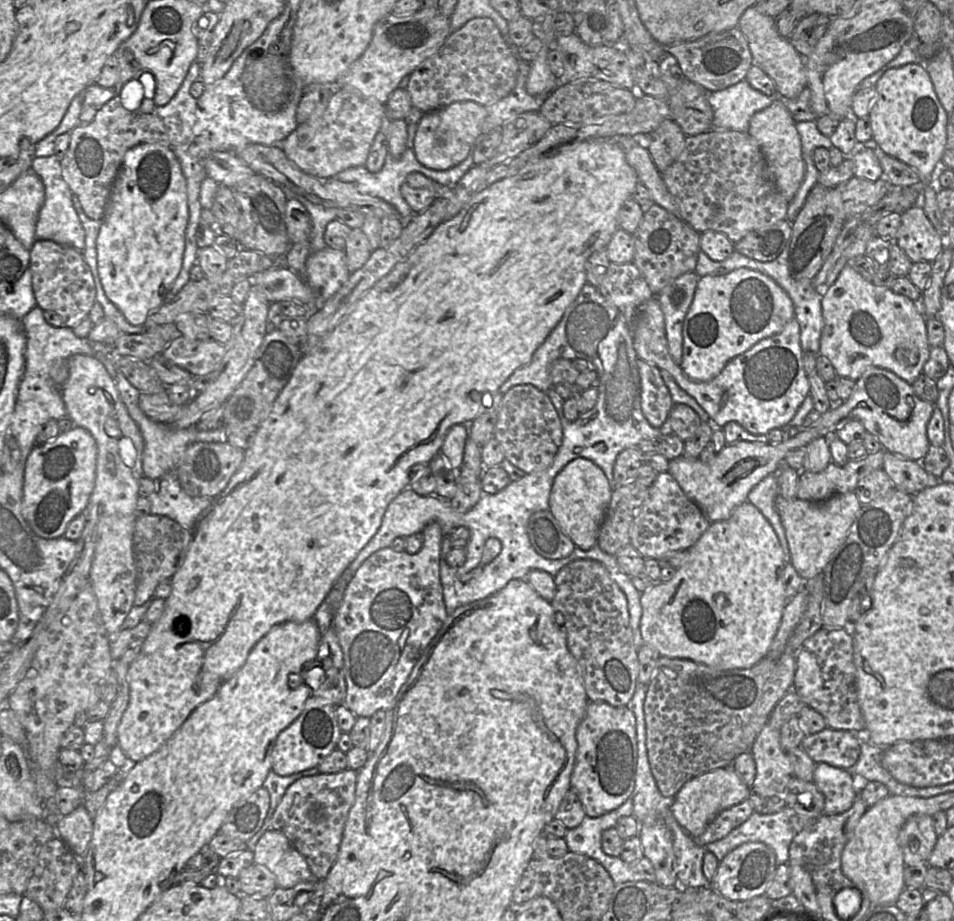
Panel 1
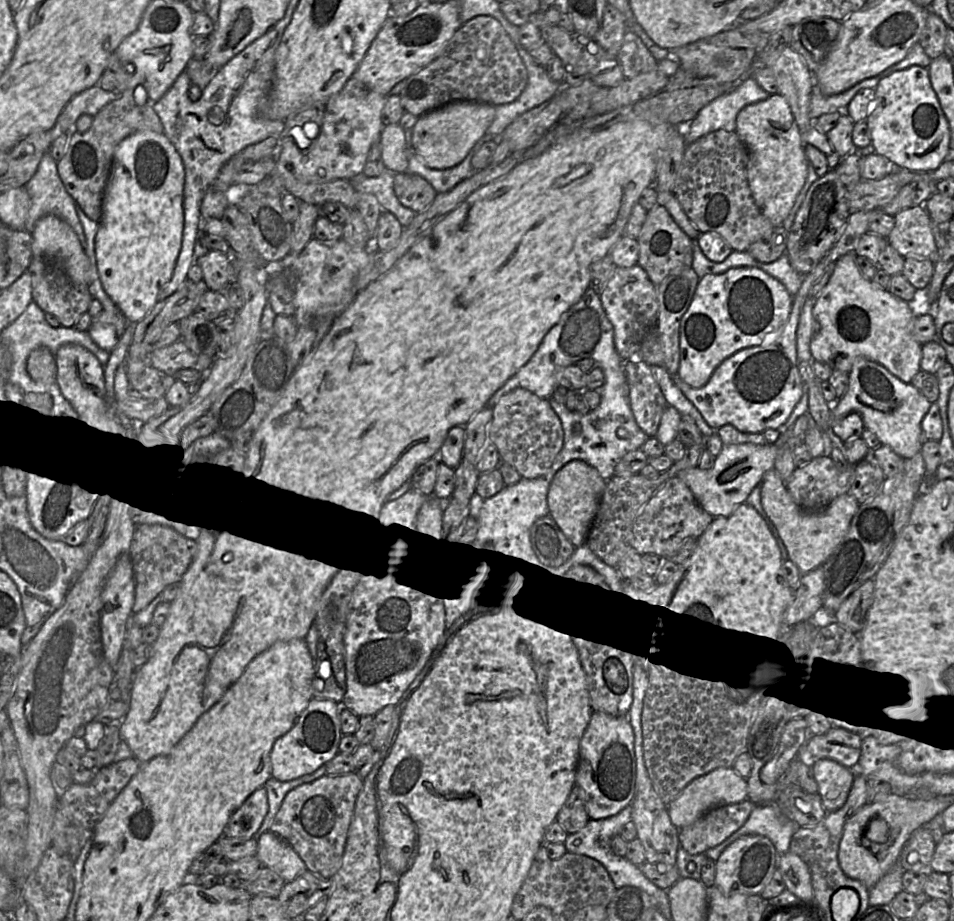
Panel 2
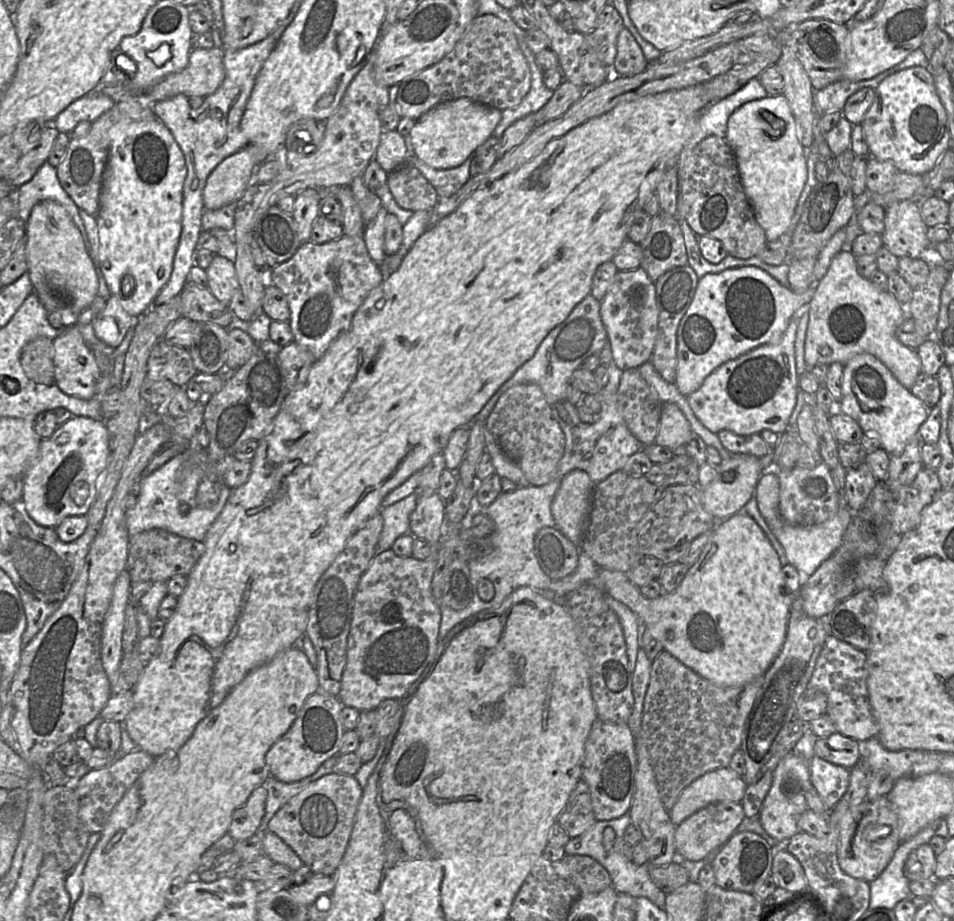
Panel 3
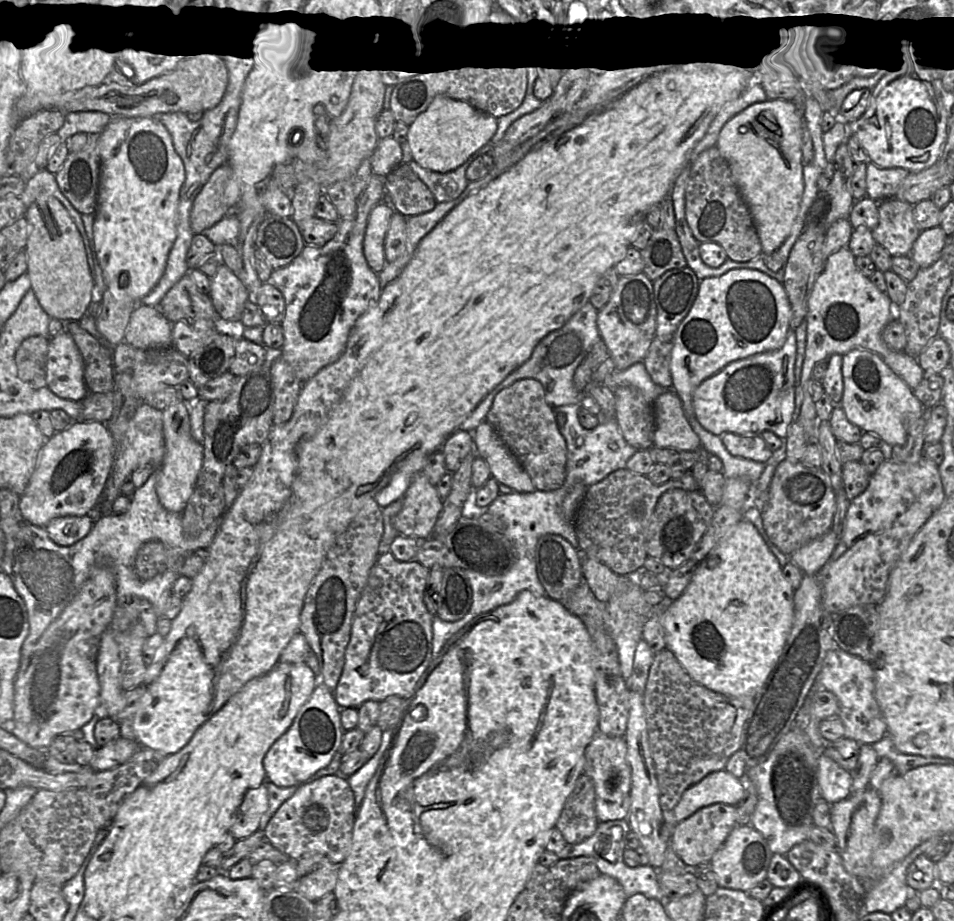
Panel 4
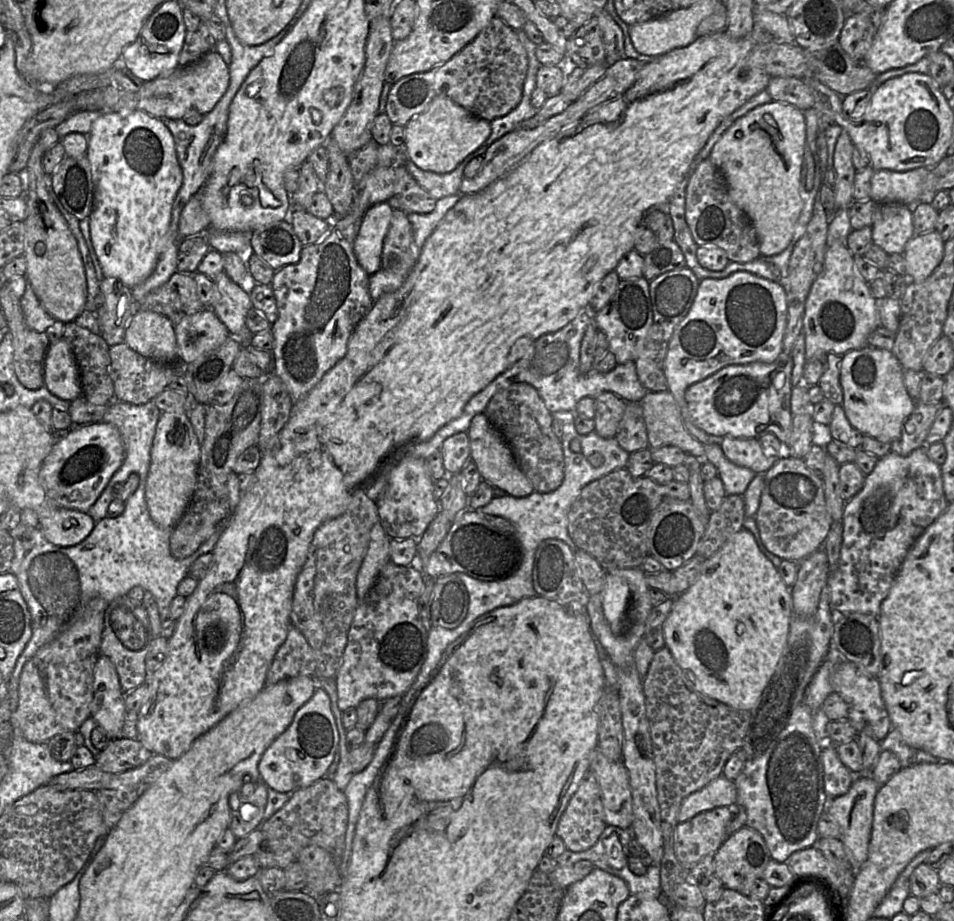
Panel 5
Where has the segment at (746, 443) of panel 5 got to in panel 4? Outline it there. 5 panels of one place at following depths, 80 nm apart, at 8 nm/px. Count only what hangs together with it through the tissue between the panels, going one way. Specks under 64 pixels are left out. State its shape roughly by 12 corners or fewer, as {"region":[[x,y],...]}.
{"region":[[724,433],[735,457],[765,464],[773,455],[760,435]]}

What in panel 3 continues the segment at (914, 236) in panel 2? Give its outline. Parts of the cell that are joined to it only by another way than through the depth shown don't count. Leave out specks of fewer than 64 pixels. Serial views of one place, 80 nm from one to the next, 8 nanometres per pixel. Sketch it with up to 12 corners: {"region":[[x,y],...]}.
{"region":[[920,204],[885,207],[883,245],[896,257],[920,258],[930,245]]}

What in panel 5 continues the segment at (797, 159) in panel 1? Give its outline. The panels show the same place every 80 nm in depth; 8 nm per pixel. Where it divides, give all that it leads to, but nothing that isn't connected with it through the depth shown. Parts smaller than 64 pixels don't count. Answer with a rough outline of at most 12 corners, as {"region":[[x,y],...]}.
{"region":[[772,100],[708,157],[752,221],[760,256],[803,208],[803,111]]}

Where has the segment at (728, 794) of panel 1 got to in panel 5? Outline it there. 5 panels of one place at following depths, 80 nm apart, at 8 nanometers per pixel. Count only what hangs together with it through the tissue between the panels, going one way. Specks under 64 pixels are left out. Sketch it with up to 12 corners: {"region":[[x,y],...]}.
{"region":[[723,775],[681,804],[677,821],[737,802],[734,780]]}

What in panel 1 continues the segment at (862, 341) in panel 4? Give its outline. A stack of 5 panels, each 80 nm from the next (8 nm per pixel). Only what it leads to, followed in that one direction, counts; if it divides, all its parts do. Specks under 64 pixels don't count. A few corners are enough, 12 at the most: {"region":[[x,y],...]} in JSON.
{"region":[[850,264],[822,296],[818,354],[912,385],[930,356],[909,298]]}

